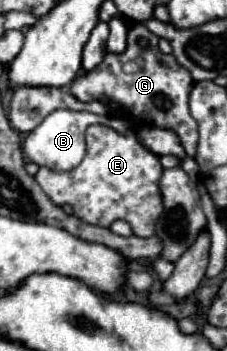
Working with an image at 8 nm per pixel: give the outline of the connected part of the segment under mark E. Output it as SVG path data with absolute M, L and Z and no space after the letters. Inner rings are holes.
M88 126L86 156L80 166L72 172L40 168L36 182L54 204L70 204L74 214L88 224L108 228L114 220L126 220L136 236L152 236L162 212L162 196L158 192L160 176L162 166L158 156L146 150L134 134L118 136L118 132L106 126Z

